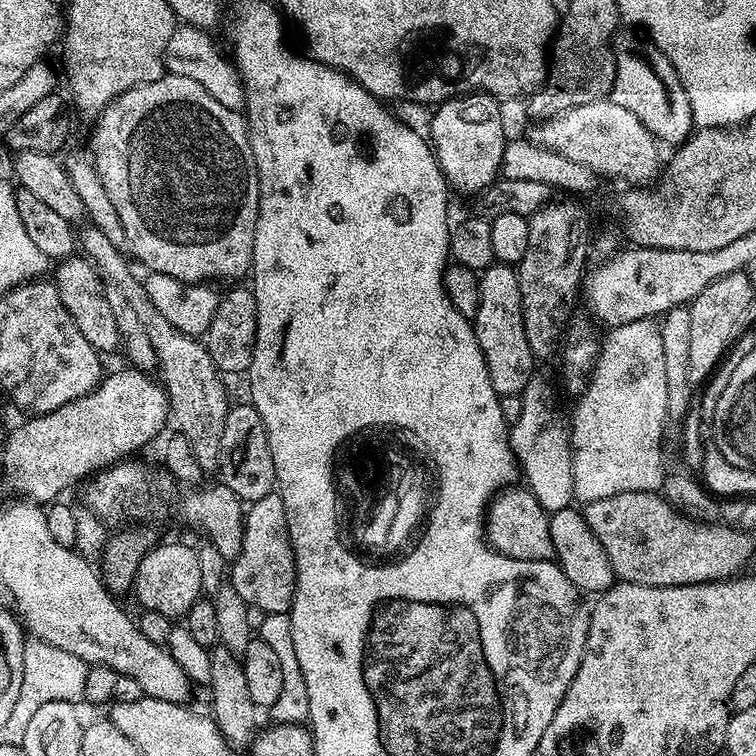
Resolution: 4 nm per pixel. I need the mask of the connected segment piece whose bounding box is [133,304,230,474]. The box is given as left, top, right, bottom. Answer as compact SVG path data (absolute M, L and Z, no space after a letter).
M153 304L133 305L134 314L146 326L146 334L156 351L157 367L169 398L169 411L177 431L183 432L194 448L195 458L206 474L218 467L222 448L223 427L230 399L221 379L222 374L210 358L207 345L197 337L182 334Z

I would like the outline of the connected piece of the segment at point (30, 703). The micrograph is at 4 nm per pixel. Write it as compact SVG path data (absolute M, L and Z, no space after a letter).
M31 641L24 659L22 694L19 695L17 705L6 722L6 730L2 733L5 741L23 743L28 723L43 703L52 701L79 703L84 697L88 669L89 665L84 660L70 654L69 651L60 650L44 641Z

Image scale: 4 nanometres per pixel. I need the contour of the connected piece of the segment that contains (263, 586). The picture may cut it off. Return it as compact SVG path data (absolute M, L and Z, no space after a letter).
M274 490L266 494L266 498L258 498L247 505L242 550L230 564L230 586L238 590L238 598L251 607L262 609L265 614L288 612L291 609L292 595L296 589L296 563L286 506L279 491Z

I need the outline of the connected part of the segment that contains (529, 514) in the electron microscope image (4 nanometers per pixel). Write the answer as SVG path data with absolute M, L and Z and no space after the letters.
M509 486L492 497L484 522L486 539L496 552L515 560L552 560L556 551L550 538L550 513L539 504L538 498L527 487L516 487Z

